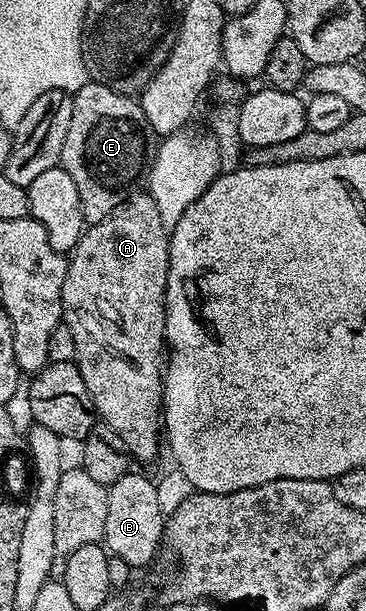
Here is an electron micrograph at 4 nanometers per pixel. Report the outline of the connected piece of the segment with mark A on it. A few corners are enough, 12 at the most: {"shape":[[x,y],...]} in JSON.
{"shape":[[147,191],[88,225],[62,321],[97,418],[162,449],[170,231]]}

